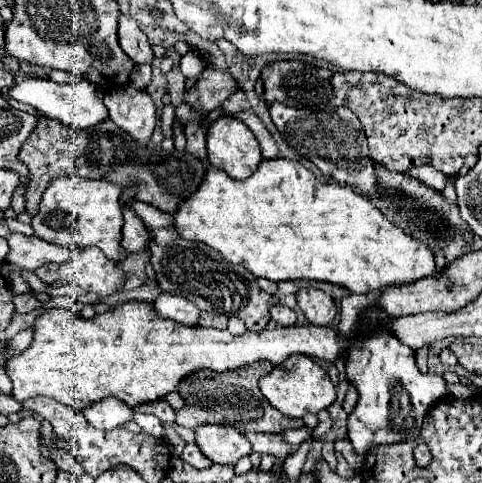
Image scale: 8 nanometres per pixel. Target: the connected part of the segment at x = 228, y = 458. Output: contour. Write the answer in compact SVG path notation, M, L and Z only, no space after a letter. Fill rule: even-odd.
M199 426L197 446L213 464L235 466L239 458L251 454L251 442L231 426Z

